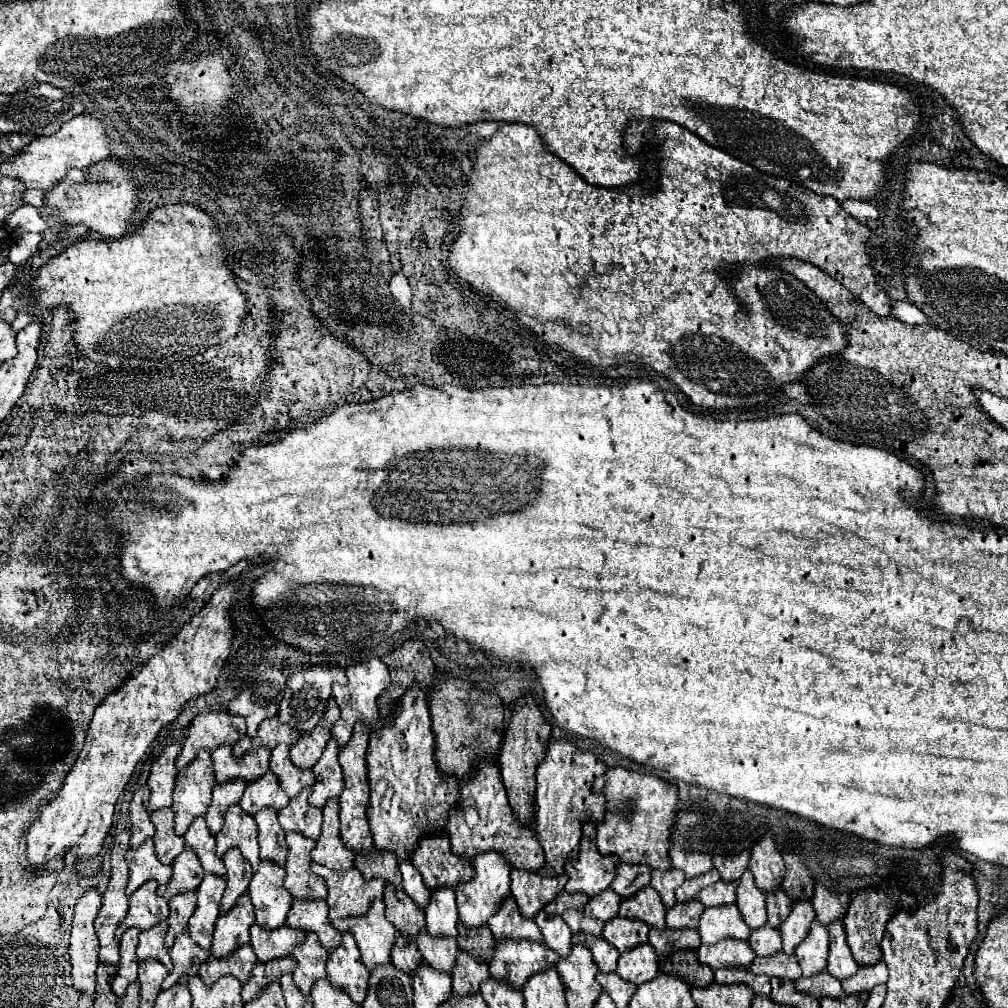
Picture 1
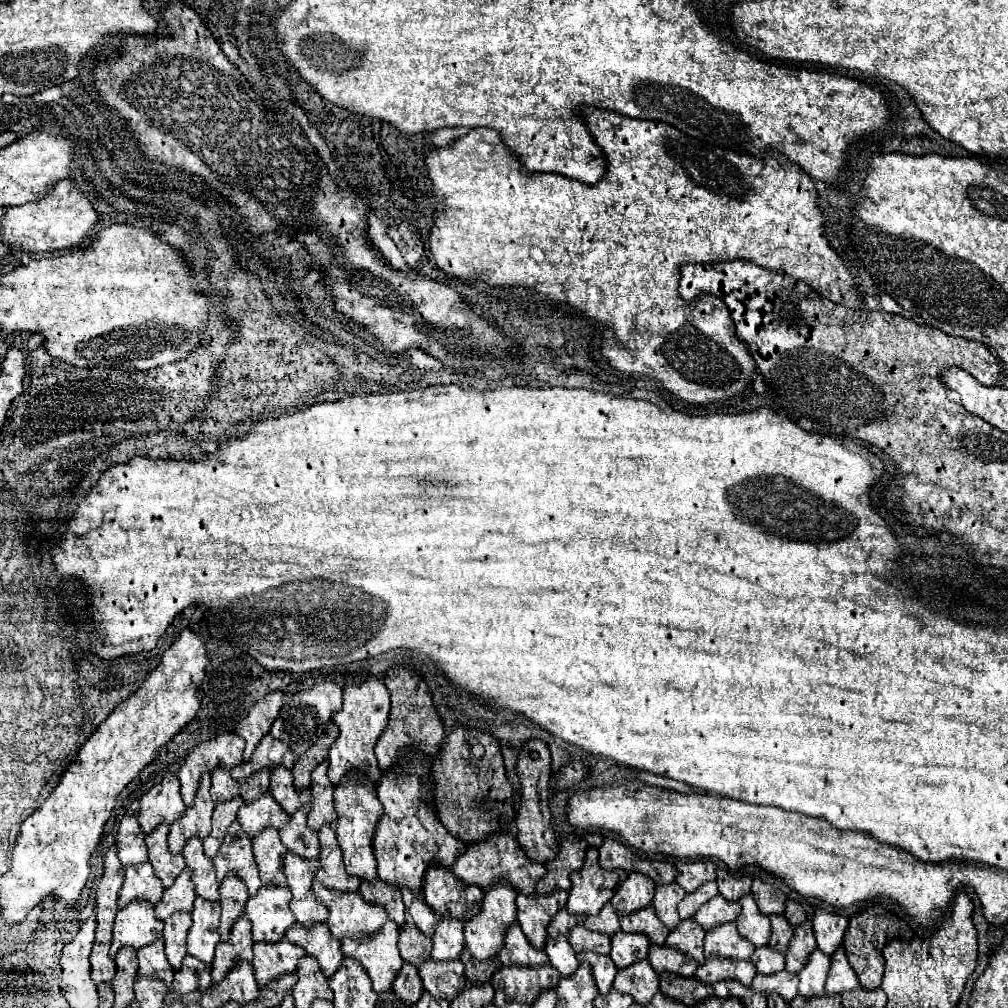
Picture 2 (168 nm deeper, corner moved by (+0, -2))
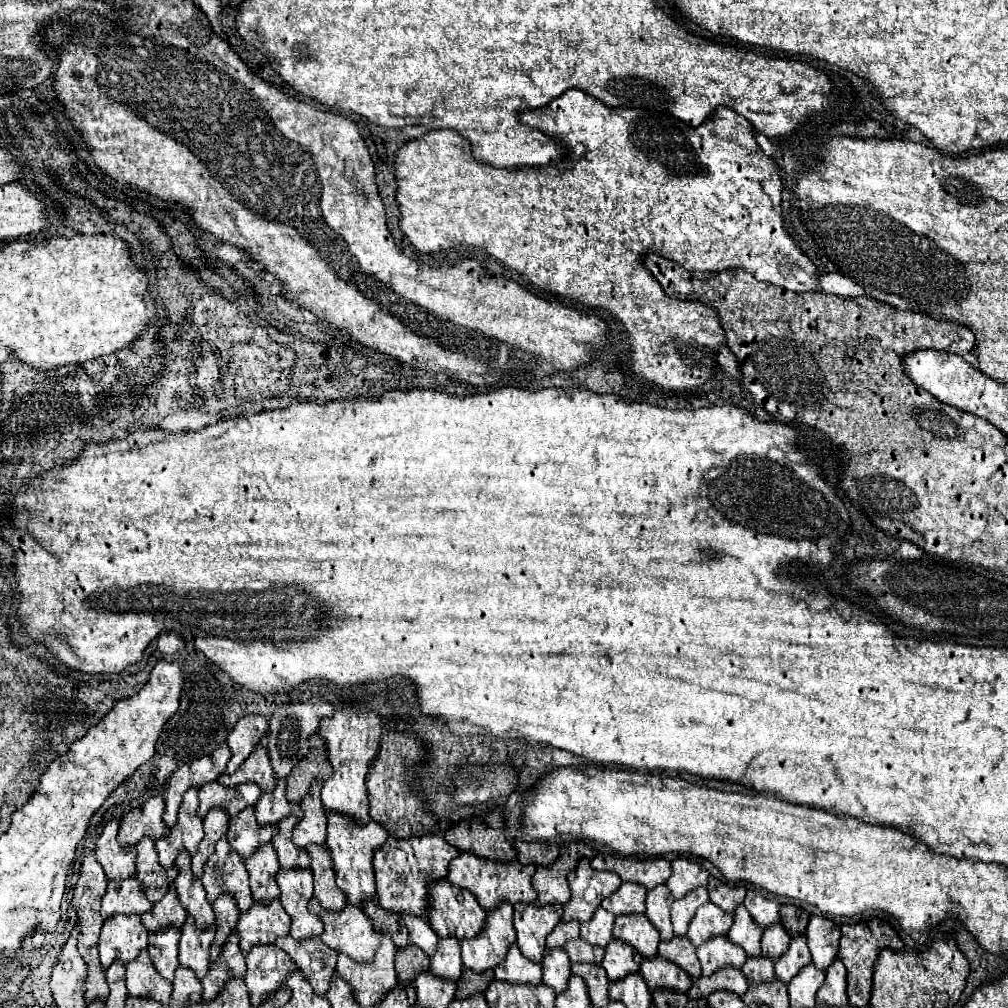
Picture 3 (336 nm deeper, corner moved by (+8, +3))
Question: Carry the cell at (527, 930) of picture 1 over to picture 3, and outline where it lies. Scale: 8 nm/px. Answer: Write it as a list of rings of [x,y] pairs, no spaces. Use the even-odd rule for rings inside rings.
[[[512,945],[506,959],[494,969],[494,979],[504,981],[504,983],[540,985],[542,983],[542,965],[526,959],[516,949],[516,945]]]

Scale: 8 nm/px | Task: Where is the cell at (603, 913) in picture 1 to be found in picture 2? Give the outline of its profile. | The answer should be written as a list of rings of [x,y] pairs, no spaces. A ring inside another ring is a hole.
[[[606,904],[606,908],[602,908],[598,916],[586,916],[584,926],[588,930],[596,930],[596,932],[604,932],[604,934],[612,936],[614,932],[620,930],[620,918],[618,918],[618,912],[614,910],[614,906]]]

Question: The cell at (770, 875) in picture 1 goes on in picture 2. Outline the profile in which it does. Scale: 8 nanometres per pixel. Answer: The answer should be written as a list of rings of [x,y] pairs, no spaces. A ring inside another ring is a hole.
[[[754,876],[752,894],[754,894],[754,900],[758,902],[758,908],[764,914],[782,914],[784,912],[786,894],[780,888],[772,888],[770,884],[766,884],[760,876]]]

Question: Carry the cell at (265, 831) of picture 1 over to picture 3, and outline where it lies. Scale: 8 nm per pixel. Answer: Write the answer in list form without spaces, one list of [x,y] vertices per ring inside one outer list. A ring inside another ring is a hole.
[[[266,843],[266,847],[260,847],[250,859],[246,859],[246,869],[250,875],[250,889],[254,903],[268,905],[274,899],[278,899],[280,891],[274,877],[280,865],[274,855],[274,847],[270,847],[270,843]]]

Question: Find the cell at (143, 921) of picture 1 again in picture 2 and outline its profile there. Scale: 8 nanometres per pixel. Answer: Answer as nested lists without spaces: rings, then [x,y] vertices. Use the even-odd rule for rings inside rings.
[[[134,900],[134,904],[128,904],[116,914],[110,956],[114,958],[120,946],[132,946],[138,950],[152,944],[156,938],[162,938],[162,928],[164,922],[156,918],[154,906],[146,900]]]

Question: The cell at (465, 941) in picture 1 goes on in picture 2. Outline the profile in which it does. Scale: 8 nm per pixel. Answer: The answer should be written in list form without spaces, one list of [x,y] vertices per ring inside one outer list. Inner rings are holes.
[[[468,948],[462,950],[460,960],[462,960],[464,966],[466,966],[466,978],[468,978],[468,980],[490,980],[492,974],[502,966],[496,956],[492,956],[492,958],[488,958],[488,960],[478,960],[478,958],[474,958]]]

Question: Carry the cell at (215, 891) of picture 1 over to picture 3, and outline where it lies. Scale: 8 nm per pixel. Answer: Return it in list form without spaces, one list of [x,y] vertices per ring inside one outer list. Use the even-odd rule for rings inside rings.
[[[186,919],[180,937],[180,953],[178,963],[180,967],[188,967],[194,971],[196,979],[202,981],[210,969],[210,945],[214,939],[214,927],[200,931],[196,929],[192,919]]]

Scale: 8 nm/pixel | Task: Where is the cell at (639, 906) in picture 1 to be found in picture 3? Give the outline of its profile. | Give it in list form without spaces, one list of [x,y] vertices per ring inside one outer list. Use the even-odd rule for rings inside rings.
[[[620,915],[614,923],[614,937],[632,945],[642,957],[650,959],[656,955],[660,935],[646,915]]]

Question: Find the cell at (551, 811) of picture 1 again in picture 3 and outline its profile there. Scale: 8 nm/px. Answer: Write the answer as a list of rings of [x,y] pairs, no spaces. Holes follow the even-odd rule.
[[[578,841],[568,845],[568,849],[554,861],[552,867],[538,867],[532,877],[532,887],[538,893],[538,899],[534,905],[544,907],[552,903],[568,903],[570,901],[570,889],[566,875],[572,871],[574,863],[578,863],[578,849],[582,847],[582,857],[594,857],[596,851],[590,849],[586,843]]]

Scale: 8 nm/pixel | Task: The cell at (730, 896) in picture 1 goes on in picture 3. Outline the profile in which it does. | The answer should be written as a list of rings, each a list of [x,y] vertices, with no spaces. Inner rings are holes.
[[[714,903],[702,905],[688,927],[688,939],[694,947],[700,947],[704,941],[726,935],[726,931],[732,927],[732,915],[726,915],[720,907]]]

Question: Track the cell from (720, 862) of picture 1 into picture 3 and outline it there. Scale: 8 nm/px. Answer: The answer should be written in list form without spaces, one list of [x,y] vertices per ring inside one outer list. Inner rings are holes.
[[[710,877],[708,895],[710,895],[710,901],[714,905],[718,905],[722,911],[726,911],[726,913],[732,915],[734,909],[744,901],[746,889],[740,887],[740,885],[724,885],[722,881]]]

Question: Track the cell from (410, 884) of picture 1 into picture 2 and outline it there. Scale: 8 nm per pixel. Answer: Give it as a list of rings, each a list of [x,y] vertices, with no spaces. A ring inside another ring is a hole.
[[[402,888],[402,898],[404,898],[404,906],[410,914],[410,920],[426,934],[430,936],[430,932],[434,930],[434,924],[438,922],[438,914],[424,902],[422,894],[412,892],[410,888]]]

